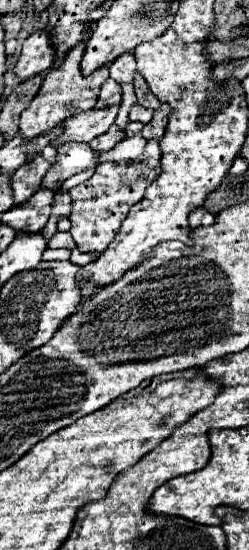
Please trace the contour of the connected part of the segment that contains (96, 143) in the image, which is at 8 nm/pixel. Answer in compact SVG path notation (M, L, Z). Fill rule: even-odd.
M113 125L107 133L103 133L103 135L99 135L99 137L95 137L93 141L91 141L91 147L95 149L95 151L99 151L99 153L103 153L103 151L109 151L109 149L113 149L115 145L117 145L117 141L121 141L125 137L125 133L117 127L117 125Z

